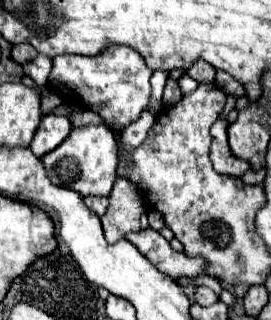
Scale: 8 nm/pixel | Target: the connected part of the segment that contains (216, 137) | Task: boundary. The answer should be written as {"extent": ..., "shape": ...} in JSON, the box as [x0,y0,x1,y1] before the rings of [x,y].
{"extent":[211,119,249,177],"shape":[[[217,119],[211,127],[211,161],[215,171],[219,171],[221,175],[229,175],[229,177],[241,177],[245,171],[249,171],[249,163],[235,159],[229,143],[227,143],[227,121],[225,119]]]}

